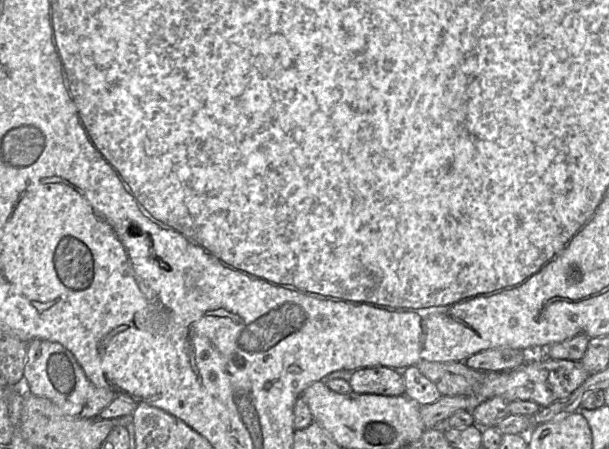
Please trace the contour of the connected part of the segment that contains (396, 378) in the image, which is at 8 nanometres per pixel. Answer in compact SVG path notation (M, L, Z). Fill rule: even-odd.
M368 367L353 371L349 384L354 393L388 396L405 394L402 372L389 367Z

